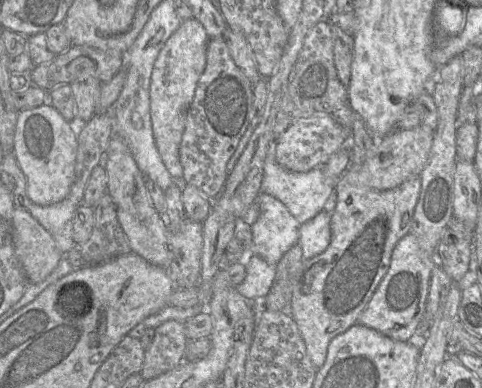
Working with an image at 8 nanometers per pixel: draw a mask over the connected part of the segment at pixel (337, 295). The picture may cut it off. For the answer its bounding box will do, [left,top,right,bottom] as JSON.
[289,176,420,370]

